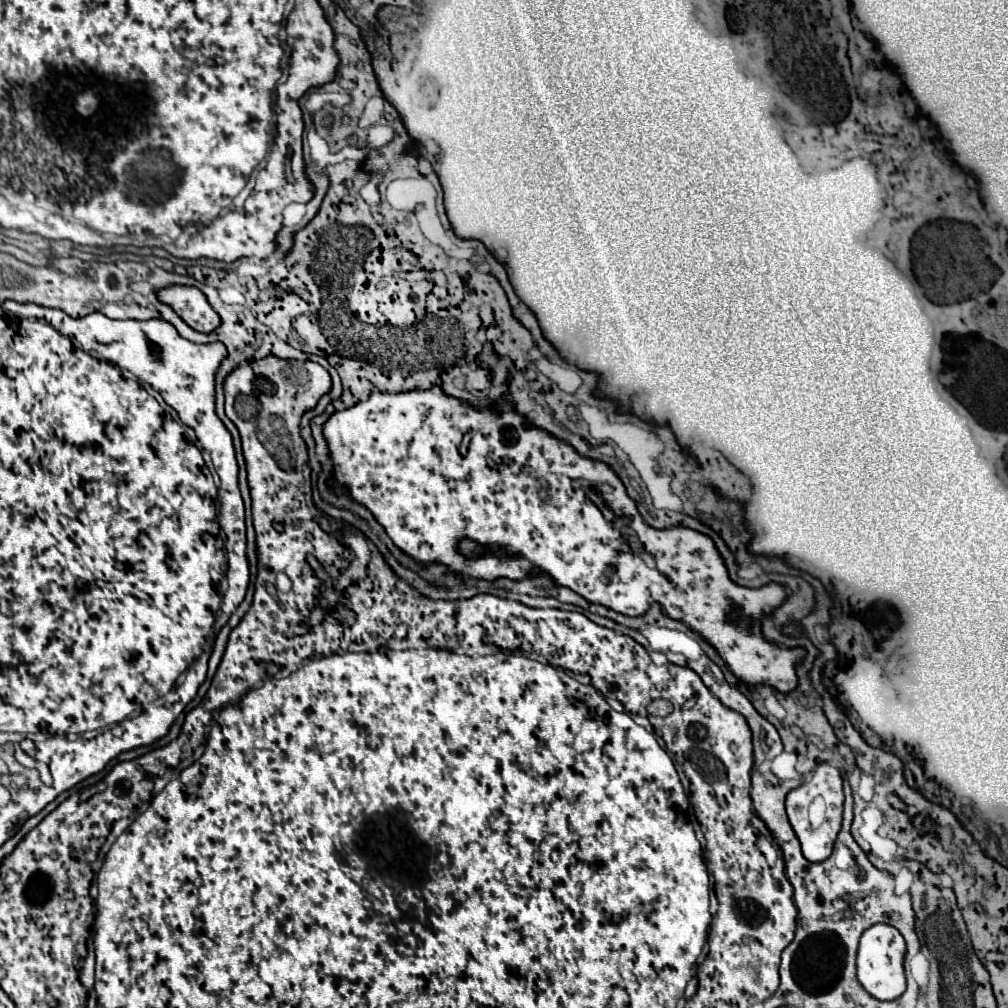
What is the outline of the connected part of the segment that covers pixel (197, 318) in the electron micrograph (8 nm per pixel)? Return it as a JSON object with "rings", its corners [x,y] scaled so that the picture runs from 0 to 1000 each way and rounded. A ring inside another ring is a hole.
{"rings":[[[172,283],[172,285],[160,287],[156,293],[162,301],[170,303],[172,309],[193,328],[207,330],[219,322],[217,311],[213,311],[205,295],[193,285]]]}

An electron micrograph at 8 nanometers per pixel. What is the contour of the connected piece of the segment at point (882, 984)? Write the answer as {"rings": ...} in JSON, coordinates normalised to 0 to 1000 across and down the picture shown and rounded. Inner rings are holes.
{"rings":[[[868,916],[856,924],[850,941],[850,973],[854,979],[872,993],[886,993],[896,987],[898,983],[898,963],[896,963],[896,949],[898,949],[898,932],[896,928],[880,918]]]}

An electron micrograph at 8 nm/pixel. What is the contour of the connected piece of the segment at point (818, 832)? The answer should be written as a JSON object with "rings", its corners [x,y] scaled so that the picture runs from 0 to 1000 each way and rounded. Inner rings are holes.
{"rings":[[[820,757],[811,759],[805,773],[781,789],[779,799],[781,799],[783,816],[787,818],[787,824],[791,826],[791,830],[795,834],[797,848],[807,856],[820,852],[824,848],[826,834],[828,834],[832,820],[834,820],[834,807],[836,807],[834,765],[828,759],[820,759]]]}

